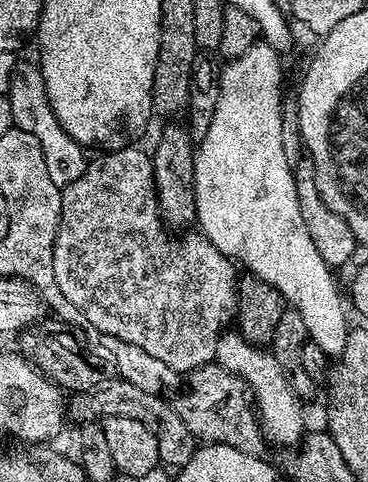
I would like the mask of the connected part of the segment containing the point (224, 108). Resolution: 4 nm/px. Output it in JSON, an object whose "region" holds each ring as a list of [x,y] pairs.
{"region":[[[256,44],[245,52],[245,56],[232,58],[222,67],[219,76],[219,95],[217,96],[217,112],[213,112],[213,124],[209,124],[209,132],[198,139],[195,152],[195,217],[198,229],[203,235],[222,252],[225,257],[234,260],[244,271],[250,272],[254,277],[265,280],[267,284],[273,284],[277,292],[281,292],[284,303],[288,307],[299,311],[305,320],[307,337],[310,341],[321,344],[321,349],[325,351],[328,358],[338,359],[345,352],[345,344],[349,333],[347,326],[347,310],[345,298],[339,295],[339,286],[335,283],[332,267],[327,265],[325,260],[321,260],[321,252],[317,252],[313,245],[313,239],[309,237],[309,228],[305,228],[305,220],[301,220],[301,204],[297,200],[297,184],[295,183],[295,171],[292,159],[287,159],[287,150],[283,147],[283,66],[279,63],[280,51],[274,46],[266,44]]]}

